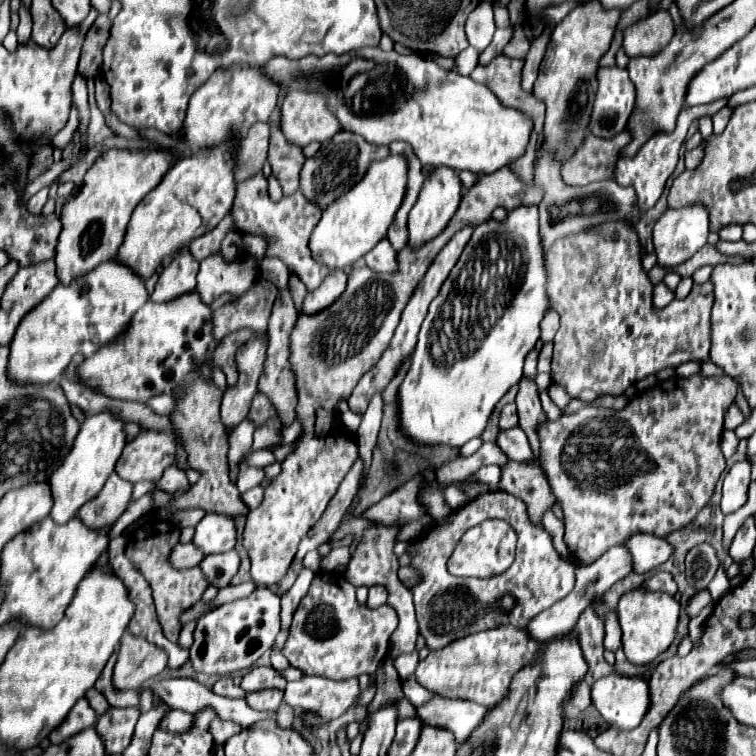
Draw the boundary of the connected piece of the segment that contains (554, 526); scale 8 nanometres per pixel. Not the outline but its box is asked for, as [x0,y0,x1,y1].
[543,510,569,558]

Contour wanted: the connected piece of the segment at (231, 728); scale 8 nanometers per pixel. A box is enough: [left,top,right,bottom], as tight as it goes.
[211,720,243,744]

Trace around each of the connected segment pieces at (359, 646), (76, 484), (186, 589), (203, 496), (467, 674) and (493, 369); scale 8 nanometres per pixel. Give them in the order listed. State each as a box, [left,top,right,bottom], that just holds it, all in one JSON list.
[[281,572,397,680],[49,410,127,524],[125,520,209,642],[159,370,249,518],[415,624,541,708],[399,206,549,448]]

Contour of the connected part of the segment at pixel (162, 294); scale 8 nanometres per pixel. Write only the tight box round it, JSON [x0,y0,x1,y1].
[151,246,199,302]

